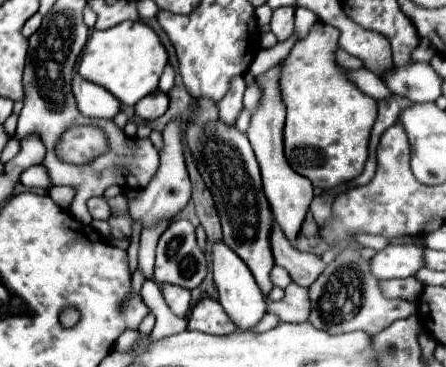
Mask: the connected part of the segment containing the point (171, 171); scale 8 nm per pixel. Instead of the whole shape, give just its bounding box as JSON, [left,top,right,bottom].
[122,119,192,229]

